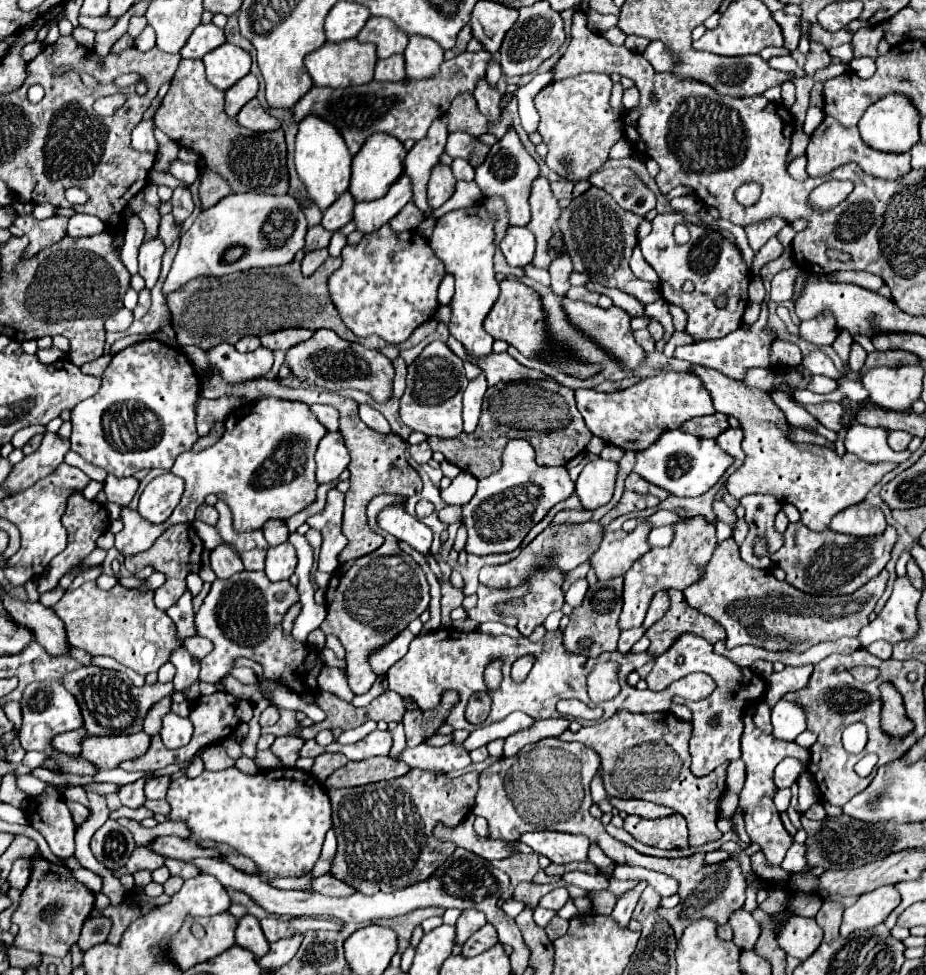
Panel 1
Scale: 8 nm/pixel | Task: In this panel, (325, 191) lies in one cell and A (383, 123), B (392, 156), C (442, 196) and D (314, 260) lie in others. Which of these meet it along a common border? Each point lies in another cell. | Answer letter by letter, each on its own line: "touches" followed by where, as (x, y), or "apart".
A: touches (332, 125)
B: touches (350, 172)
C: apart
D: apart

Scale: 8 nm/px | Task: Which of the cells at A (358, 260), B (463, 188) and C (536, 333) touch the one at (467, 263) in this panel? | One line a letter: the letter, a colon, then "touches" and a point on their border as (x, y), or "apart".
A: touches (437, 256)
B: touches (459, 208)
C: touches (489, 311)

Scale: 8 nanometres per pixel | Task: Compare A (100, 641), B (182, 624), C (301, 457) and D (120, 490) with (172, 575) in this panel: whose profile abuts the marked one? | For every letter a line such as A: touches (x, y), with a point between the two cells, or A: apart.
A: touches (155, 604)
B: touches (176, 600)
C: touches (158, 537)
D: apart

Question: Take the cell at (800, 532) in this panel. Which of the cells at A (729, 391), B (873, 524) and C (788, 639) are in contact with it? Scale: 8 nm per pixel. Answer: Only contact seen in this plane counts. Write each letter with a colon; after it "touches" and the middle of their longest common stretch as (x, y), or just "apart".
A: touches (812, 529)
B: touches (855, 535)
C: touches (831, 595)

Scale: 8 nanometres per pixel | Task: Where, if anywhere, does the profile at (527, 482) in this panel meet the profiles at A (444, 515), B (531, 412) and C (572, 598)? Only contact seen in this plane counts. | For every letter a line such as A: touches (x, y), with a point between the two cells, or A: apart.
A: touches (461, 513)
B: touches (502, 450)
C: apart

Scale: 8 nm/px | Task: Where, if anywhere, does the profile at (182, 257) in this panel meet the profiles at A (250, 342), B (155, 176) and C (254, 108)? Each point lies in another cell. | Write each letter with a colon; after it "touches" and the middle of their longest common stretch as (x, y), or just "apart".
A: apart
B: apart
C: apart

